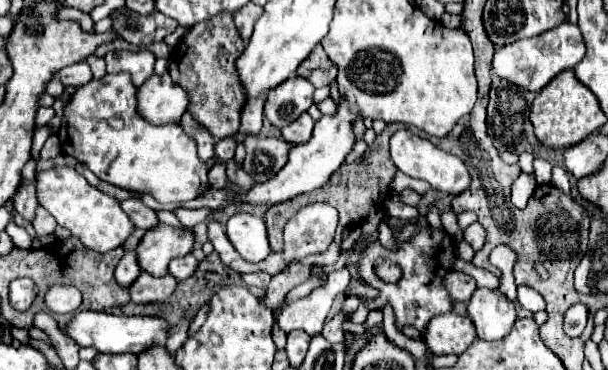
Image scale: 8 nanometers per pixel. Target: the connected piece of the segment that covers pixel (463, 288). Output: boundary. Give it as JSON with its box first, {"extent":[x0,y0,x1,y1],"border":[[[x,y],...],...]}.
{"extent":[442,271,476,303],"border":[[[450,271],[442,279],[442,287],[448,291],[452,301],[464,301],[466,303],[476,289],[476,281],[464,273]]]}

